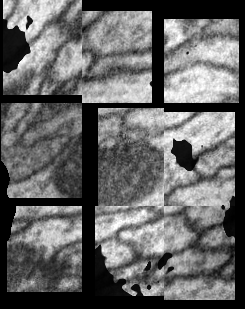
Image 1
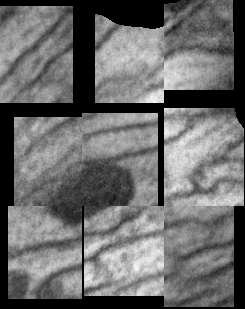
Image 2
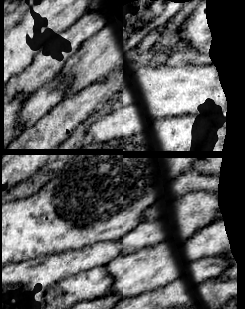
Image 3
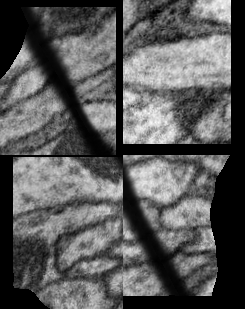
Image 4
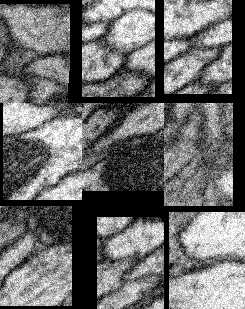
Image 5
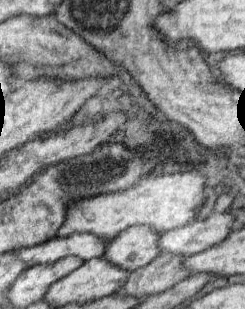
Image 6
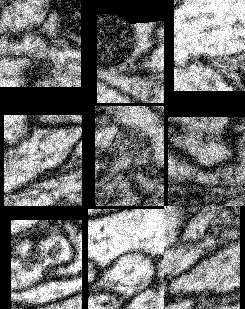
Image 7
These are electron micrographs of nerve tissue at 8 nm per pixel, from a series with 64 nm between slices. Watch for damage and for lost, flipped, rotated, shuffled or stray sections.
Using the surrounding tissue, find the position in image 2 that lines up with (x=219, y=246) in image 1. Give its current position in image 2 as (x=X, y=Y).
(x=209, y=269)

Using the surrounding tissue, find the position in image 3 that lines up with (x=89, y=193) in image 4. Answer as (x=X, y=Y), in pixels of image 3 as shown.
(x=57, y=249)

